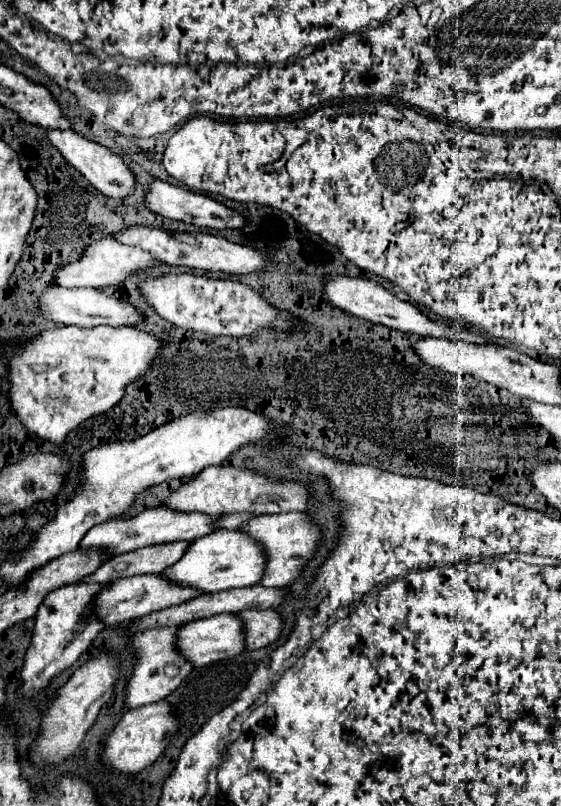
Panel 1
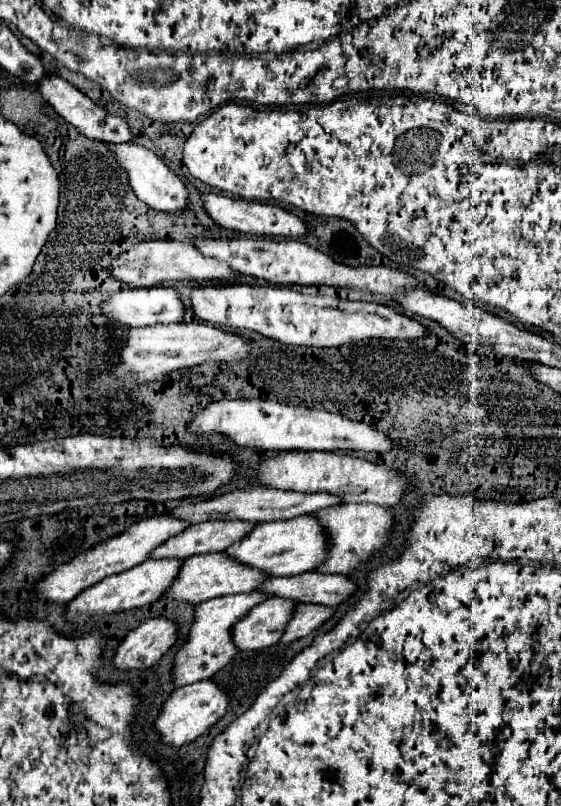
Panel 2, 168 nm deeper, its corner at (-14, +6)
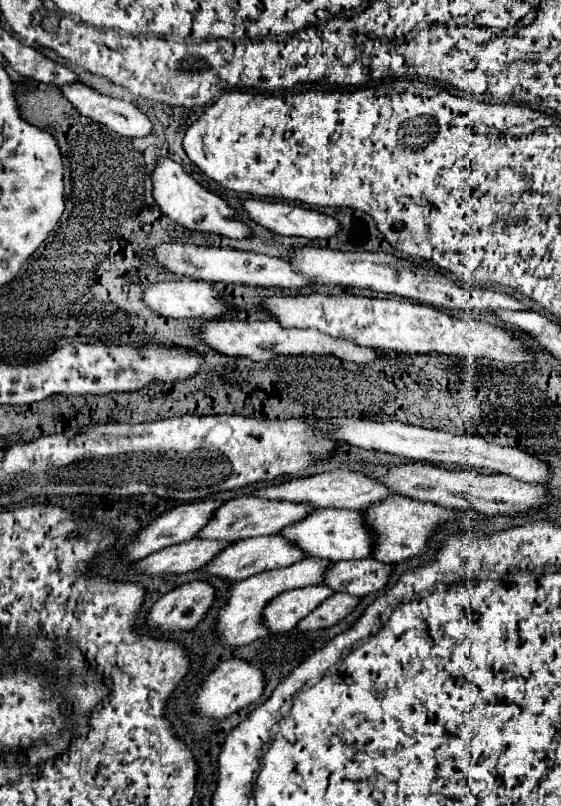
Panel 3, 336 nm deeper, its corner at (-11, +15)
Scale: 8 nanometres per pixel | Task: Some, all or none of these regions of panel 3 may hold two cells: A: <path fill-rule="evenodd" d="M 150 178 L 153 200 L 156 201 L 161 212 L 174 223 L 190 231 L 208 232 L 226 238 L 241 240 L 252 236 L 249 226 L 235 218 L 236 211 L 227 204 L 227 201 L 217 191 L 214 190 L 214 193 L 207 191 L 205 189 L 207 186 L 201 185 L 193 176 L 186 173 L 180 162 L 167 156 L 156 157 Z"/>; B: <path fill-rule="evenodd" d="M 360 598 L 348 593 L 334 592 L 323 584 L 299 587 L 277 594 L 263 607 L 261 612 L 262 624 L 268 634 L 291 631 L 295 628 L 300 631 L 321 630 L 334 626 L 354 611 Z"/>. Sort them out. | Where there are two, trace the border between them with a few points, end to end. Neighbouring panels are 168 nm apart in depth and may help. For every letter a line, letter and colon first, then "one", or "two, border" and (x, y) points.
A: one
B: two, border (334, 592), (315, 606), (296, 627)

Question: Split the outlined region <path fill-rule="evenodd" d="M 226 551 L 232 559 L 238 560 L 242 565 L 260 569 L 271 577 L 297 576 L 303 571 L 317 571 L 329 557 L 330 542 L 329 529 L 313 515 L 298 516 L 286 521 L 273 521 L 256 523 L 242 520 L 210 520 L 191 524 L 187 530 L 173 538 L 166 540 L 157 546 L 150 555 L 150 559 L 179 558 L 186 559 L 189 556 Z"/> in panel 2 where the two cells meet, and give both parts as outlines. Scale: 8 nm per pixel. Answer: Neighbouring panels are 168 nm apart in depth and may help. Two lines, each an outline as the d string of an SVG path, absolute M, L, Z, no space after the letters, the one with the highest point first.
M313 515L298 516L286 521L257 523L241 542L225 550L242 565L260 569L271 577L297 576L303 571L317 571L329 557L329 529Z
M210 520L191 524L187 530L157 546L150 559L179 558L222 552L241 542L254 530L256 522L242 520Z

